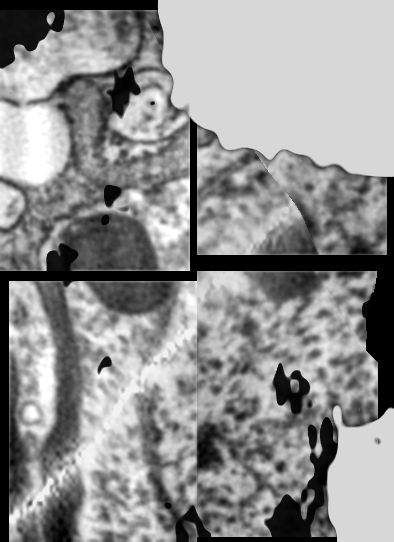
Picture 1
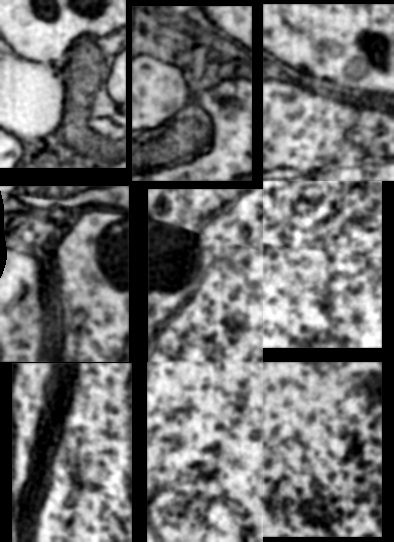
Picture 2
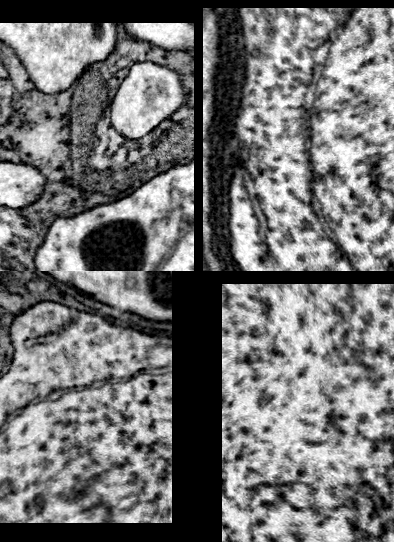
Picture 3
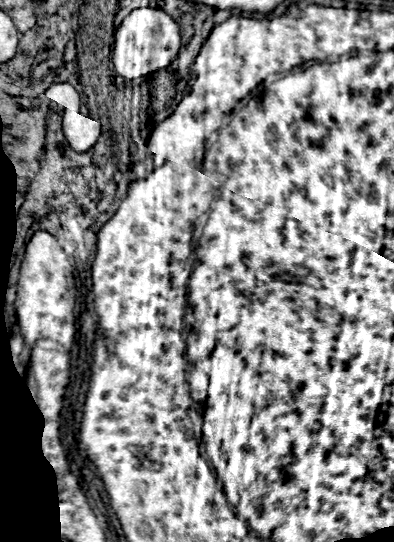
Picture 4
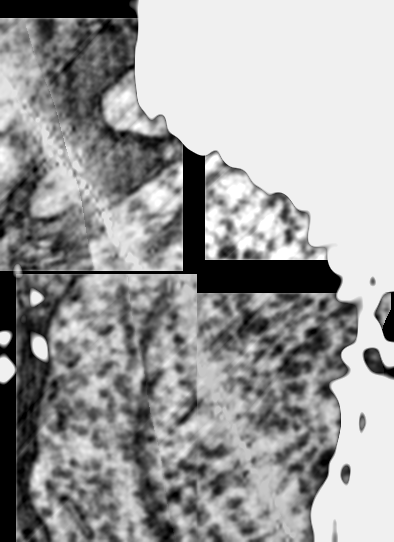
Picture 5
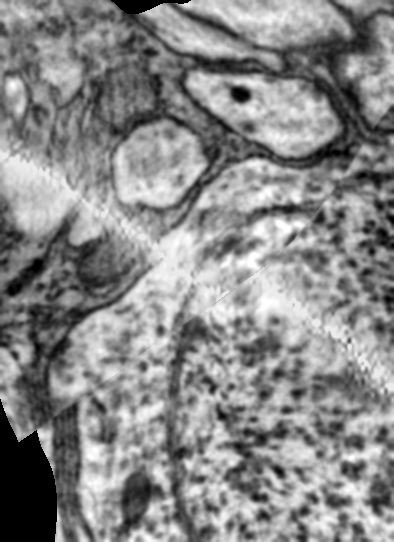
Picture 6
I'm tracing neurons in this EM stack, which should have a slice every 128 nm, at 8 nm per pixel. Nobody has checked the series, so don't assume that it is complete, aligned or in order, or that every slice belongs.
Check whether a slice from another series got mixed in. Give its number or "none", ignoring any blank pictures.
none

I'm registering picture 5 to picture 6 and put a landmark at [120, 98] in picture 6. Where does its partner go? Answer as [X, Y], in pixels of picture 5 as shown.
[104, 56]

